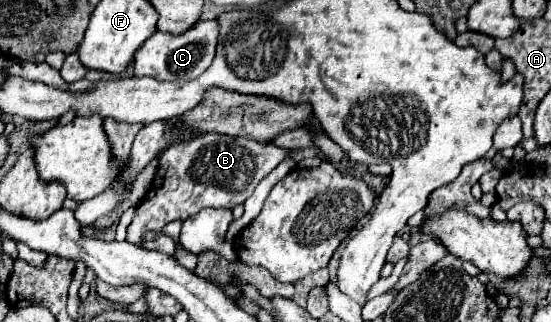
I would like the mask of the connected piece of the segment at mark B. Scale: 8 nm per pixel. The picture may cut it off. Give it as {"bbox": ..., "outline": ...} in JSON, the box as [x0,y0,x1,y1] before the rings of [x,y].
{"bbox":[128,133,290,243],"outline":[[[204,133],[188,143],[180,143],[180,145],[166,149],[160,155],[160,167],[158,167],[156,179],[150,191],[136,207],[136,215],[128,227],[128,241],[142,243],[144,231],[162,231],[166,223],[176,221],[176,219],[184,221],[204,207],[234,209],[236,205],[244,205],[244,201],[254,193],[256,185],[286,157],[290,157],[290,151],[274,147],[272,143],[254,143],[254,139],[230,137],[230,135],[220,135],[220,133]]]}

